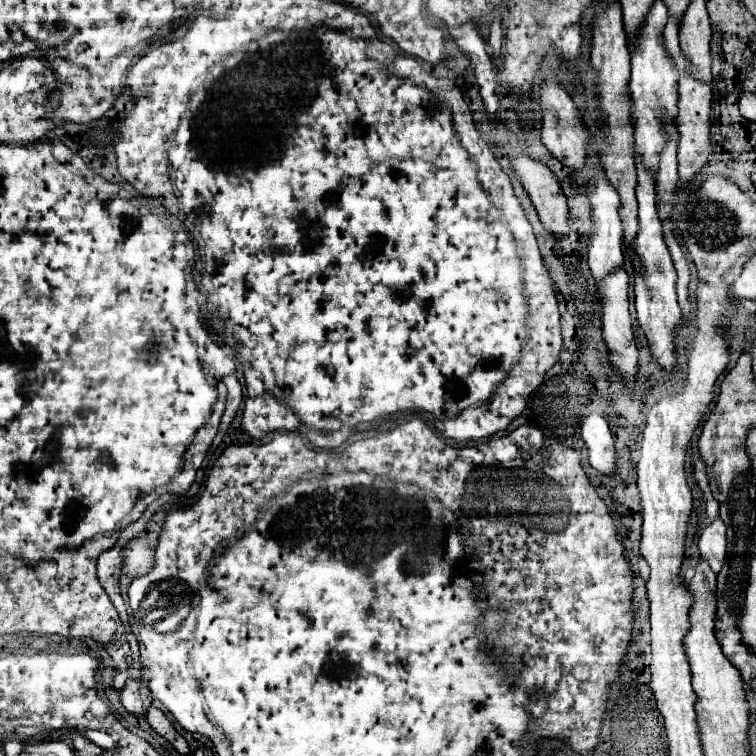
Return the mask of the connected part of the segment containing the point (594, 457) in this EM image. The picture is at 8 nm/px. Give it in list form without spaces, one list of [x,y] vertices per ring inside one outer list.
[[[589,413],[581,421],[581,437],[587,445],[589,463],[605,475],[615,473],[615,449],[609,423],[601,413]]]

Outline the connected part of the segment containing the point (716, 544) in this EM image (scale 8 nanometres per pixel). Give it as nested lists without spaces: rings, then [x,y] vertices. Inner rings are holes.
[[[719,517],[709,523],[703,535],[699,537],[699,551],[701,557],[711,565],[711,569],[719,573],[725,559],[725,525]]]

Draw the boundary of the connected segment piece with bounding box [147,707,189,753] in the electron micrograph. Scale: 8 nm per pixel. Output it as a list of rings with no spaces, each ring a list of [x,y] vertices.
[[[149,707],[149,709],[147,709],[147,721],[149,721],[149,725],[151,725],[161,737],[165,737],[179,753],[189,753],[187,741],[175,731],[175,727],[171,725],[171,721],[167,719],[167,715],[165,715],[161,709]]]

